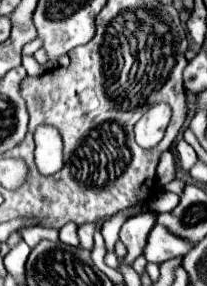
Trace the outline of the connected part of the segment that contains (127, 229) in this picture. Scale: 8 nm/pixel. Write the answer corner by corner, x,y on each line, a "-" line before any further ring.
142,211
142,213
124,221
124,225
120,229
120,241
128,249
128,255
124,257
126,265
130,265
138,255
142,255
140,251
144,249
148,231
154,227
154,223
156,223
156,217
150,211

